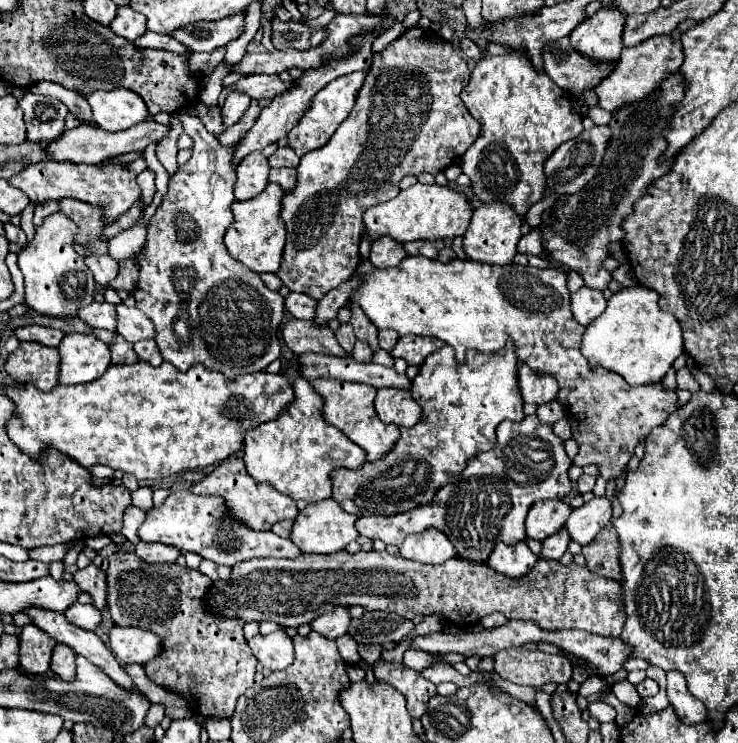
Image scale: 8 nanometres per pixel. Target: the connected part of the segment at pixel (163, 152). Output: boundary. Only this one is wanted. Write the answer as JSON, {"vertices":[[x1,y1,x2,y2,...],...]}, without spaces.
{"vertices":[[171,116,169,124,171,124,171,134,167,138,163,138,163,142,157,144,155,154,157,154,159,162,167,168,167,172,173,174,177,170,177,152,179,152,177,138,183,132,183,126,179,124,179,118,175,118,175,116]]}

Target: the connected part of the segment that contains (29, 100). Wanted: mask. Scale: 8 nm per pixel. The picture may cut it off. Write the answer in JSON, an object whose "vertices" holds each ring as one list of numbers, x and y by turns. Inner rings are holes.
{"vertices":[[25,92,19,100,27,124,27,140,55,140,63,134,67,106,51,96]]}

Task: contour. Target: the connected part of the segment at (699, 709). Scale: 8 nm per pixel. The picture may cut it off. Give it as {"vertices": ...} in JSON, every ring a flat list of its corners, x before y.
{"vertices":[[667,672,667,698,669,698,669,704,675,708,675,714,681,722,699,724,707,720,705,704,693,698,693,694,687,690,683,674]]}

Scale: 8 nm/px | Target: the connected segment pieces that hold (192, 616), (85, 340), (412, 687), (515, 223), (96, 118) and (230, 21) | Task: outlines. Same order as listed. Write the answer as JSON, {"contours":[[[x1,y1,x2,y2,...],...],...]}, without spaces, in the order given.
{"contours":[[[115,552,107,568,107,606,117,626,145,628,163,642,163,654,145,662,145,674,157,686,187,700,193,714,231,718,237,698,253,686,257,658,245,636,241,618,219,618,204,605,213,580,179,564,147,564,133,552]],[[67,334,59,344,61,384,85,384,101,378,111,364,109,346,97,336]],[[377,660,373,664,373,674,377,680,395,686,407,700,407,710,413,718,421,718,427,712,427,702,433,698,435,684,423,678,419,672,407,668,403,662]],[[483,204,473,212,471,226,463,236,463,250,469,260,491,264,491,266,505,266,511,264,517,254,517,242,521,238,521,218,515,210,507,204]],[[123,88,109,92,95,90,87,94,85,100,91,106,93,122,107,132,127,130,143,122,145,116,149,114,145,102,131,90,123,90]],[[233,14,217,22,195,22,191,26,179,28,173,34,173,38,177,38,193,52,211,52,239,38,243,30,245,30,245,14]]]}

